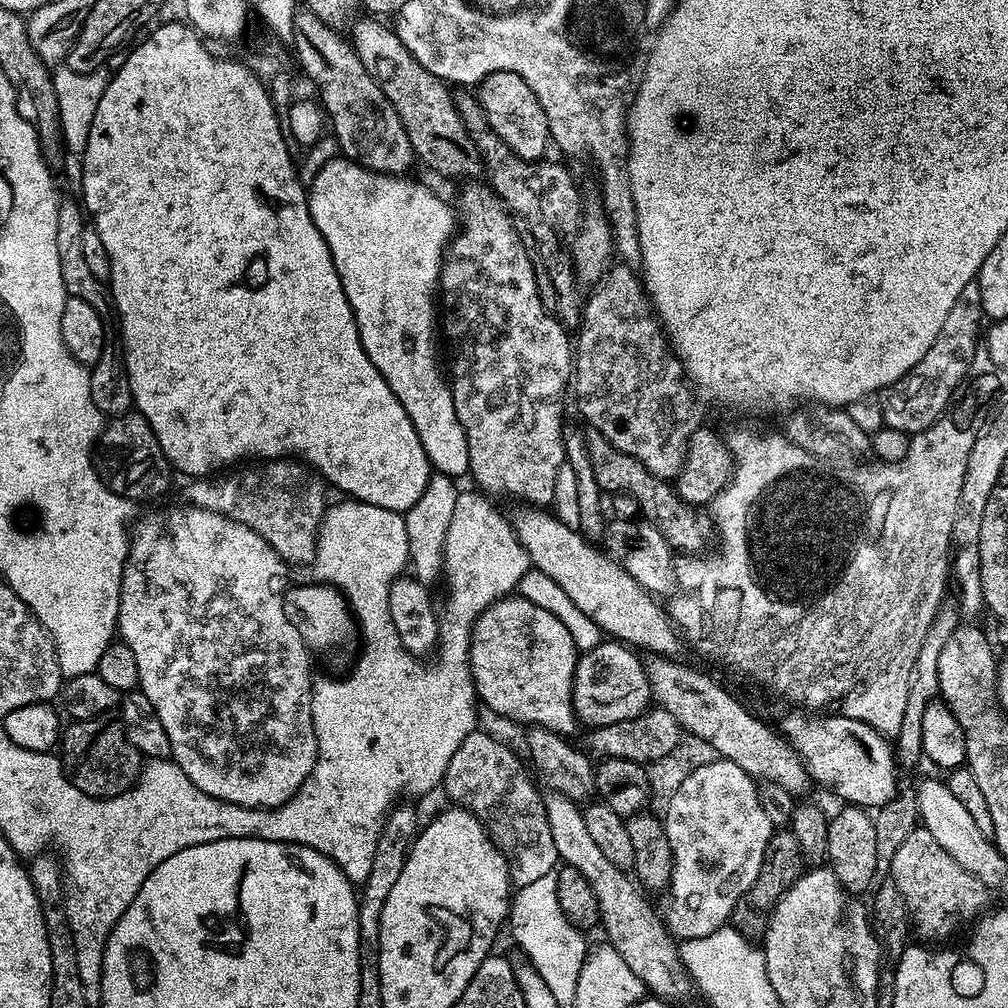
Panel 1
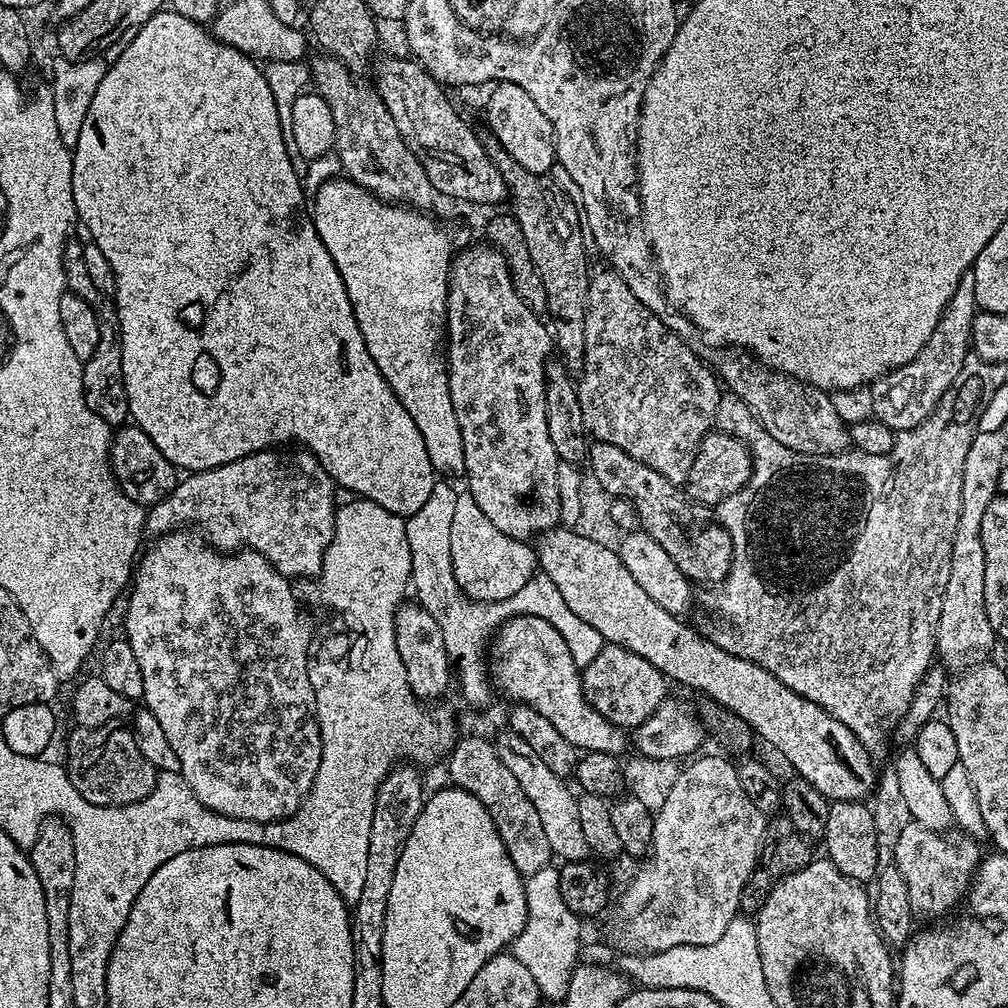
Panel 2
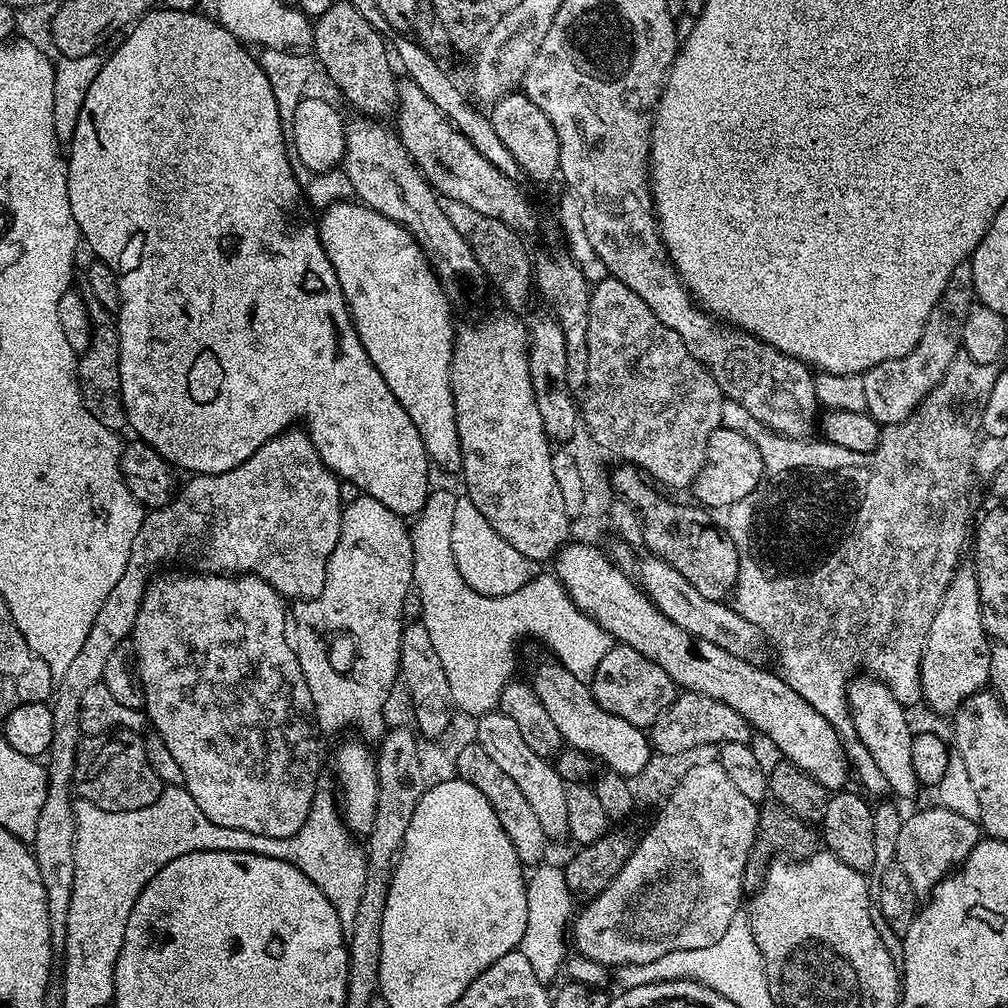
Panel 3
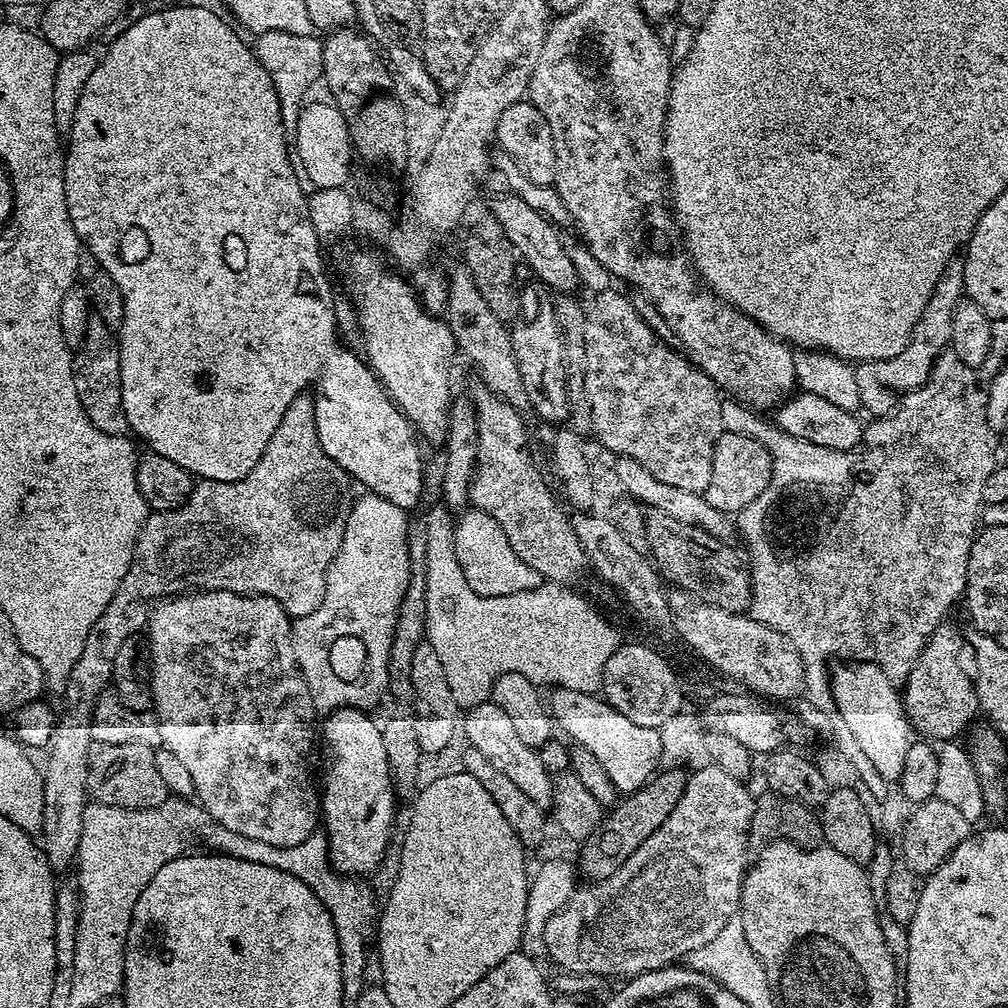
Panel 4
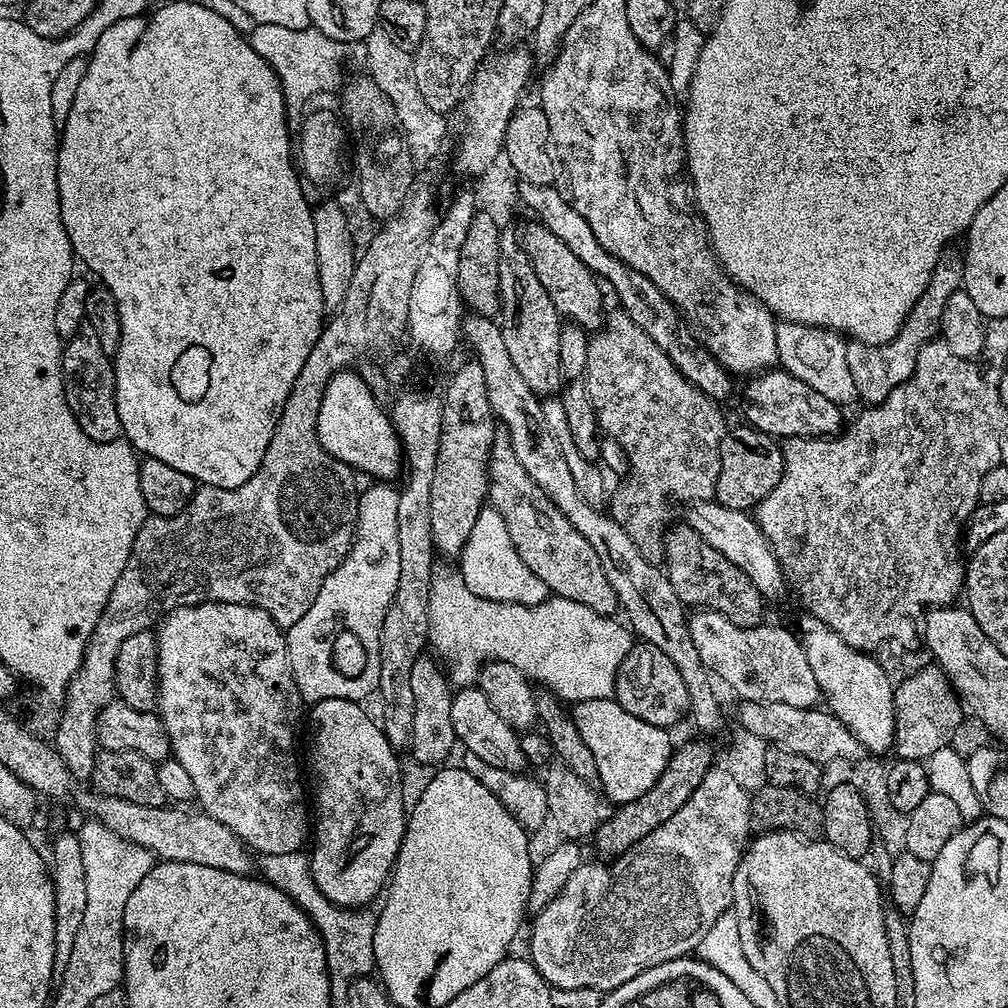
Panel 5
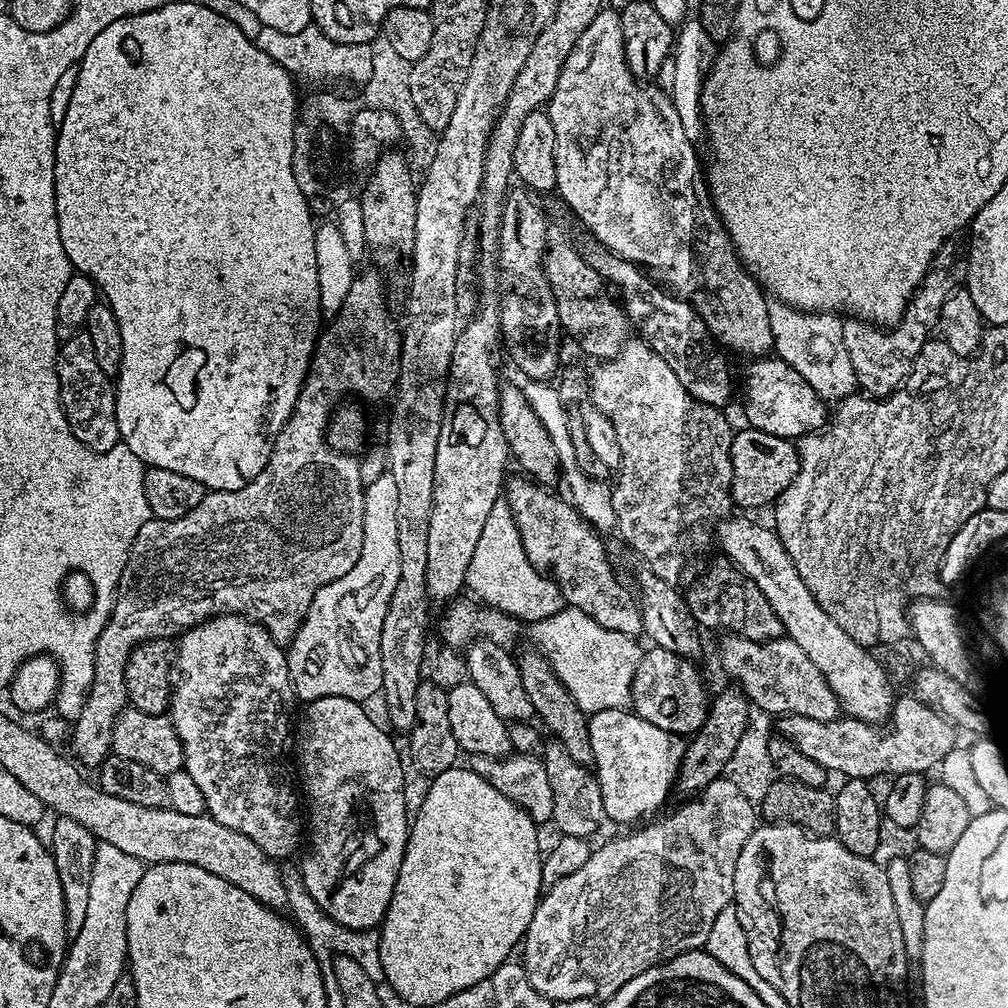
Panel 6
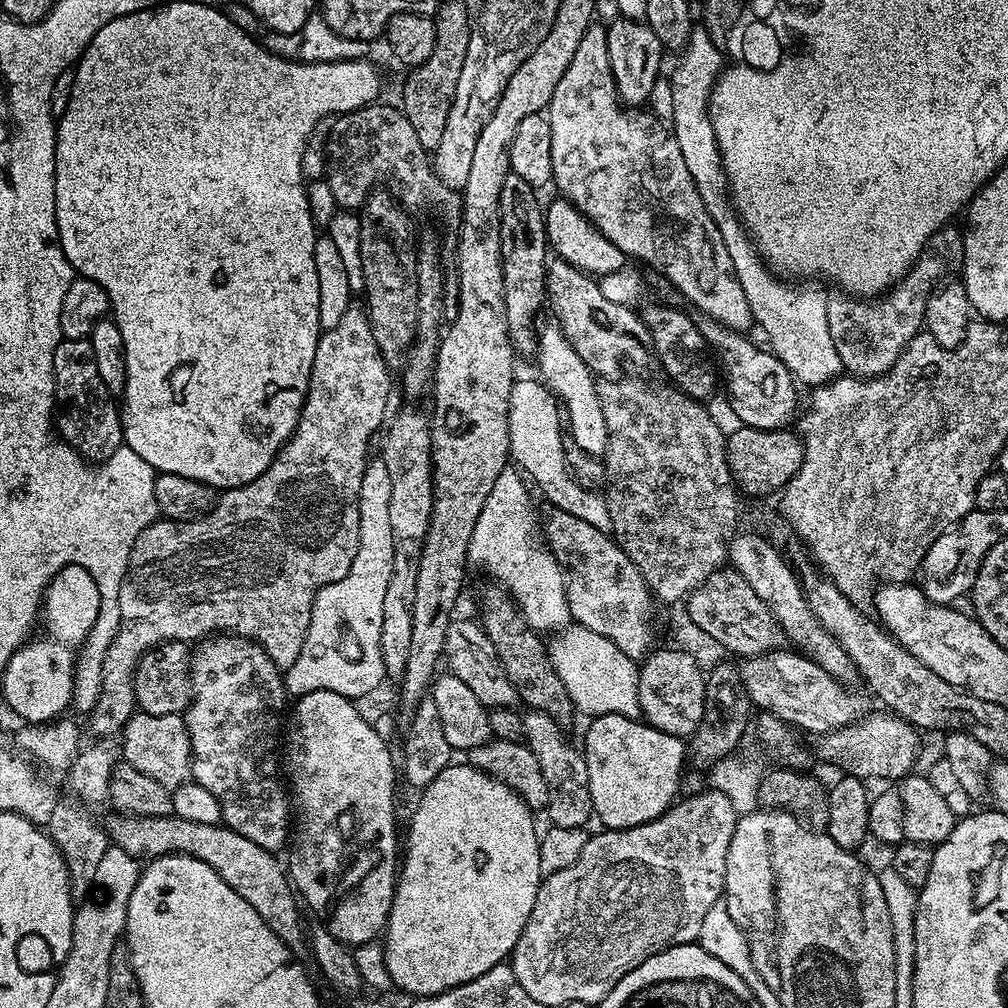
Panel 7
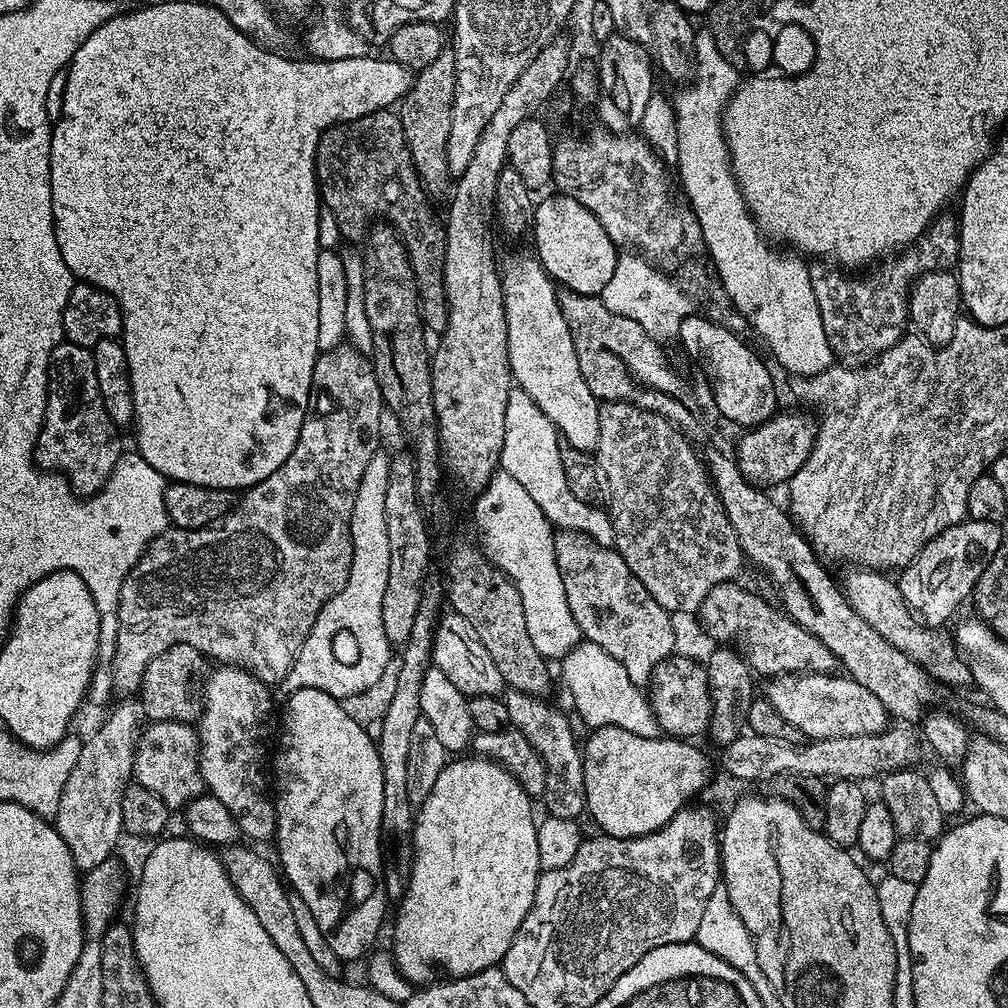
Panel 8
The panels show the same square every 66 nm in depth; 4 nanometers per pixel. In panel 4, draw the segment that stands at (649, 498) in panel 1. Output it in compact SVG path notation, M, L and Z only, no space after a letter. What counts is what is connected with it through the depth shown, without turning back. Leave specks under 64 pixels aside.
M656 512L647 517L648 547L661 577L699 600L722 606L722 610L747 613L752 602L752 574L745 557L728 545L727 539L693 524Z

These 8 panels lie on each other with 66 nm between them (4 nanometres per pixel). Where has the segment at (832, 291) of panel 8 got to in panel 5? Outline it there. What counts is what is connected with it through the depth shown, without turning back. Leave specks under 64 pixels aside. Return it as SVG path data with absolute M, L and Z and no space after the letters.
M951 252L940 257L931 282L894 339L885 344L863 344L861 340L852 340L848 344L846 362L854 377L857 397L861 401L865 400L865 405L880 404L895 388L906 383L916 373L916 359L920 348L926 342L937 339L944 322L946 302L950 302L950 294L957 292L964 279L964 260L961 253L959 256L958 253Z

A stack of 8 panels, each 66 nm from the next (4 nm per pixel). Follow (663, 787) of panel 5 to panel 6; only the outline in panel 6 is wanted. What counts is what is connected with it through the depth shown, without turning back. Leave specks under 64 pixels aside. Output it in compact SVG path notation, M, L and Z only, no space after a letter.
M735 687L732 688L718 693L713 700L711 697L704 725L697 732L691 733L690 739L685 743L684 757L680 760L674 779L675 791L677 789L680 792L688 792L684 794L695 794L704 789L710 782L721 779L727 760L733 754L735 746L750 723L748 697Z

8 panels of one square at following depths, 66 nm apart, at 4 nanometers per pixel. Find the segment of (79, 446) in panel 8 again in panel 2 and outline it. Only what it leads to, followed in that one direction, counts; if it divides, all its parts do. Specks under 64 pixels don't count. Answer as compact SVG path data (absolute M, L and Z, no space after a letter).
M76 238L69 239L64 246L64 282L67 291L72 292L82 302L90 302L90 306L96 312L98 318L98 350L84 364L84 397L86 406L102 422L110 426L120 426L129 419L128 399L126 398L126 382L122 378L122 350L120 349L120 323L116 320L116 306L109 297L94 286L90 279L90 273L86 270L86 258L84 257L84 244L76 241Z

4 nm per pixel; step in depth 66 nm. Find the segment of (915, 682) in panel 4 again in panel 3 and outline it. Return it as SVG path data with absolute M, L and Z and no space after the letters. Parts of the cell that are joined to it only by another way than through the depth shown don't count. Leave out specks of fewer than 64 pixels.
M972 562L961 563L957 568L946 594L938 606L938 614L934 614L934 622L930 622L930 634L922 650L920 663L920 691L923 703L929 704L940 716L951 717L975 692L981 691L988 684L990 670L990 637L982 626L982 606L978 594L978 578L976 566Z

